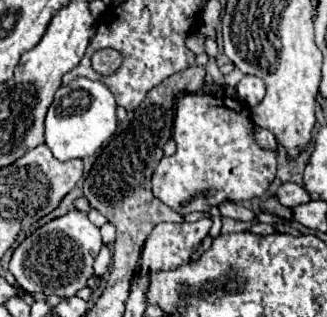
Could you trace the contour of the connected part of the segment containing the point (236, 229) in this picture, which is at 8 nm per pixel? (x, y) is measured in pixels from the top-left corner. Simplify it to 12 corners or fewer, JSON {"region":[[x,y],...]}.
{"region":[[222,217],[222,234],[247,231],[252,223]]}

